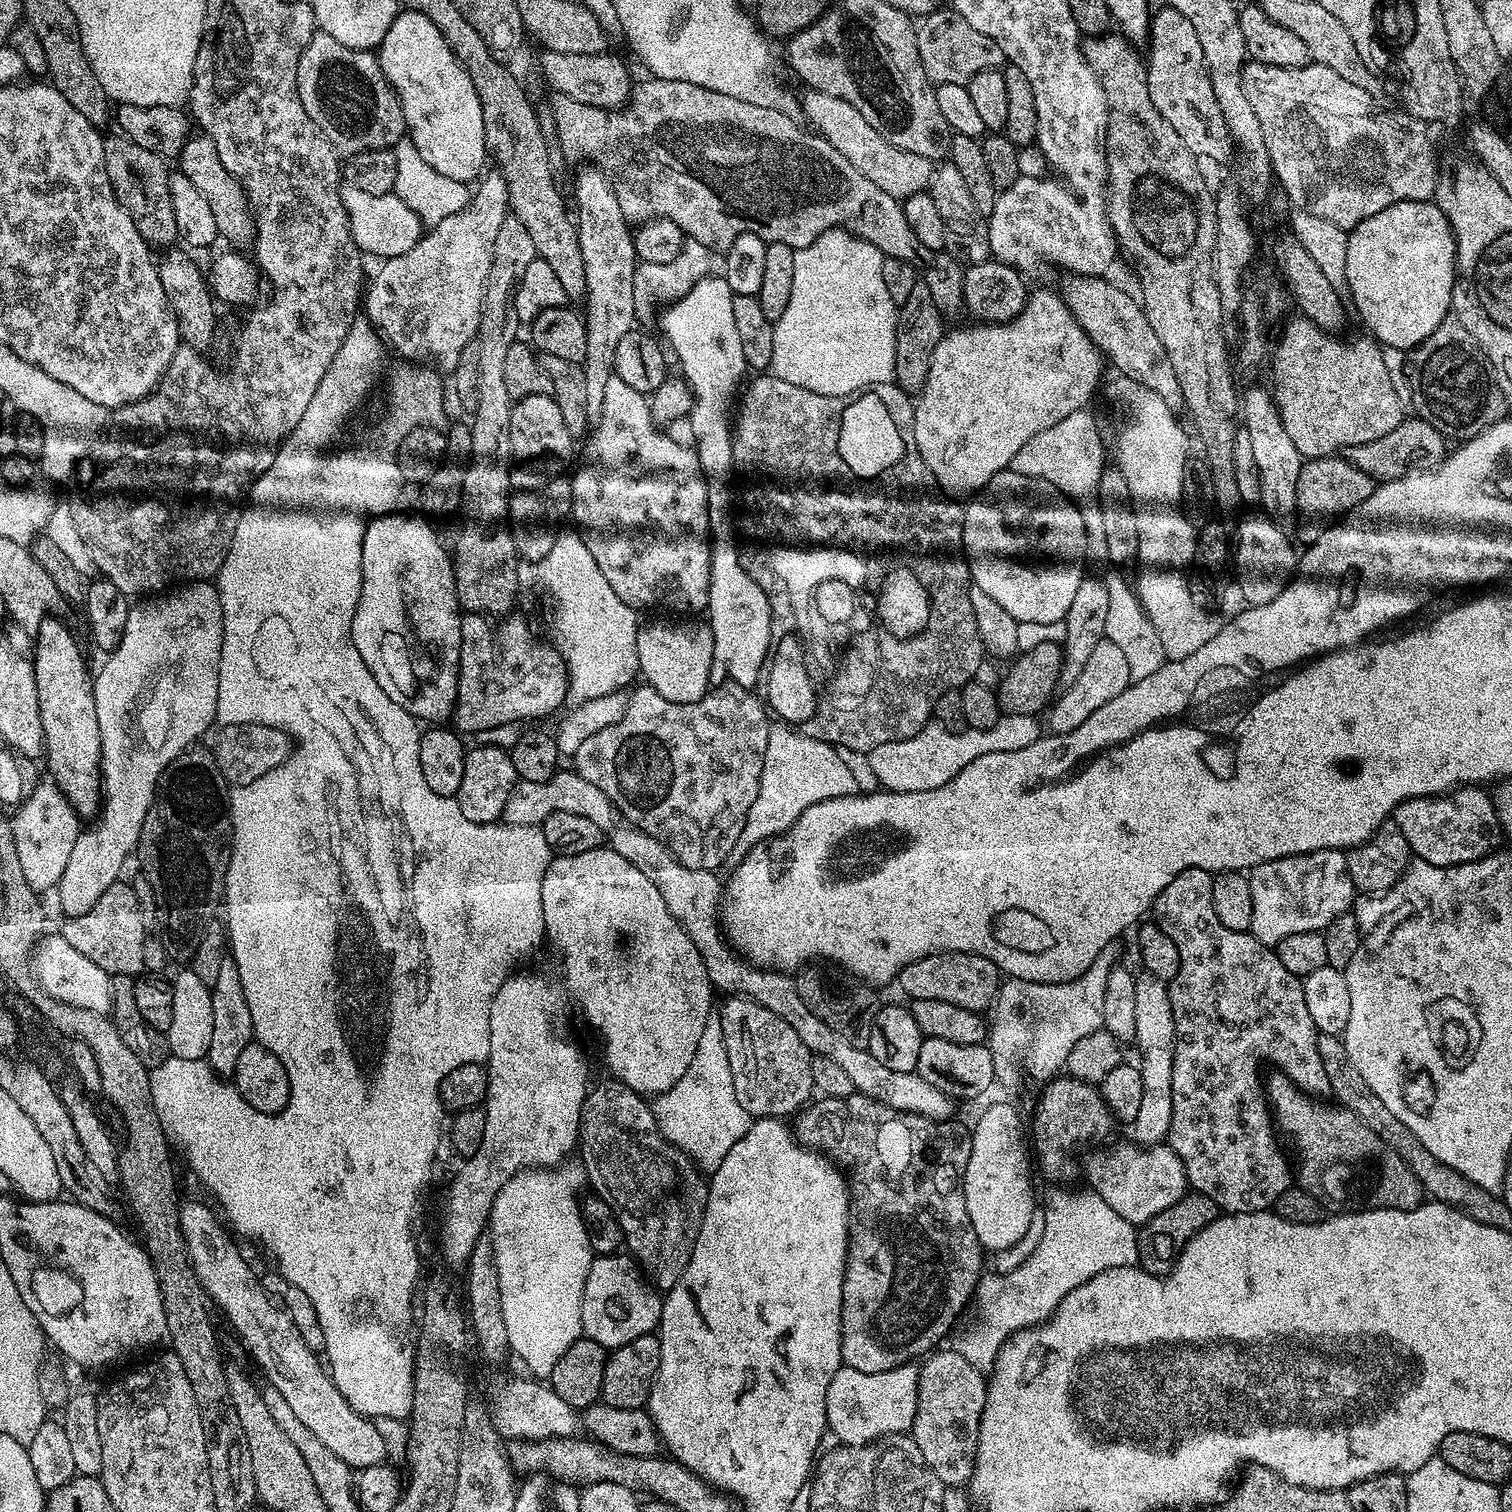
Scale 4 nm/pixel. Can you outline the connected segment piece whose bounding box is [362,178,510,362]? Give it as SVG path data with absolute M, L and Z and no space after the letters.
M503 178L495 179L481 179L480 189L471 193L467 206L458 210L458 214L449 214L442 218L442 222L431 225L421 235L420 241L406 250L406 254L387 257L381 263L384 265L377 270L372 285L371 280L367 285L362 304L363 309L368 310L367 319L378 327L393 349L396 347L401 352L401 357L437 356L440 360L452 362L467 344L477 339L484 291L490 278L491 259L494 258L494 240L501 229L502 220L510 215L508 184Z

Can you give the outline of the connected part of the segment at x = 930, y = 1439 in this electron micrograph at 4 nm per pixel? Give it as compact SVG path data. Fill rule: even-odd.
M958 1350L940 1351L933 1351L923 1361L925 1364L919 1365L918 1406L914 1414L910 1435L913 1442L918 1446L922 1458L930 1466L930 1470L934 1470L934 1474L938 1474L938 1478L944 1485L960 1484L960 1486L964 1486L972 1477L973 1457L976 1454L976 1446L980 1442L980 1419L984 1413L984 1403L988 1397L988 1385L985 1373L983 1376L975 1368L975 1363L972 1360L962 1358L962 1354Z

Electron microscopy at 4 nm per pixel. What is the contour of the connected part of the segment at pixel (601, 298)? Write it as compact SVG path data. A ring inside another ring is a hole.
M598 170L582 173L578 178L576 206L576 225L587 288L584 299L586 308L582 310L586 326L586 358L581 368L586 376L587 420L589 425L594 426L601 416L606 385L614 375L614 353L619 339L635 327L633 278L638 257L633 231L622 214L615 189L606 176L598 178Z

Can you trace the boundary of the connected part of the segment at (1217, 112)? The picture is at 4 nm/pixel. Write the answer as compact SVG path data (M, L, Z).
M1161 6L1157 12L1155 9L1150 16L1151 44L1146 65L1150 102L1154 102L1154 110L1174 126L1178 138L1182 138L1198 158L1231 161L1234 156L1232 137L1228 135L1218 98L1214 98L1214 86L1208 77L1208 67L1204 65L1202 42L1198 42L1198 33L1190 18L1167 6Z

